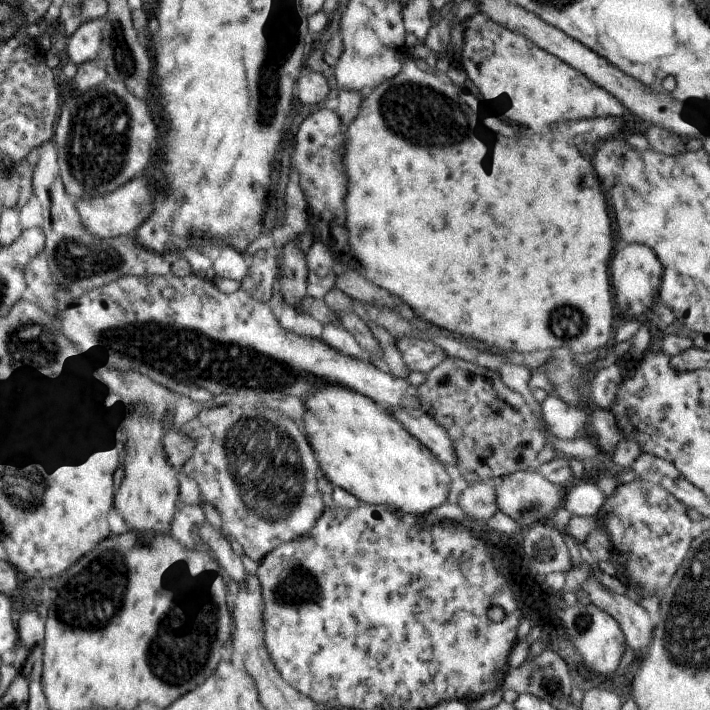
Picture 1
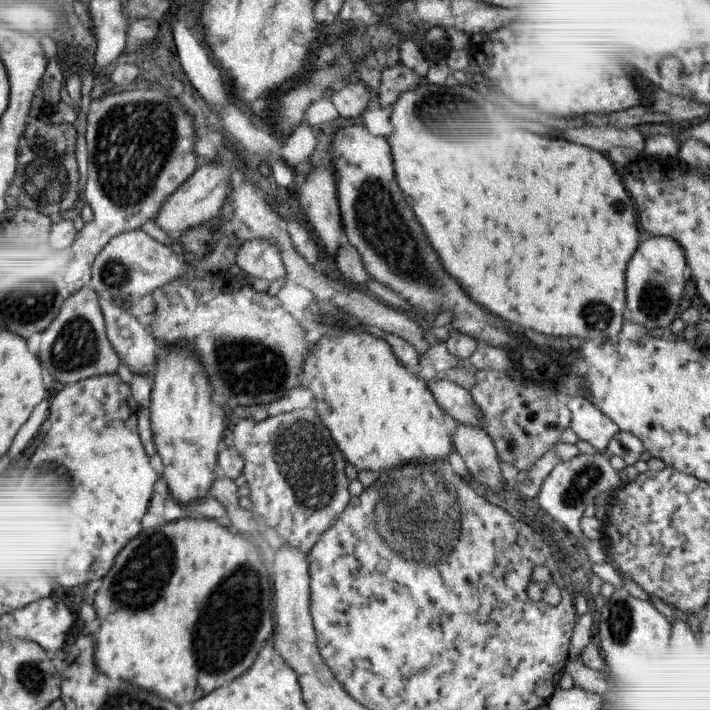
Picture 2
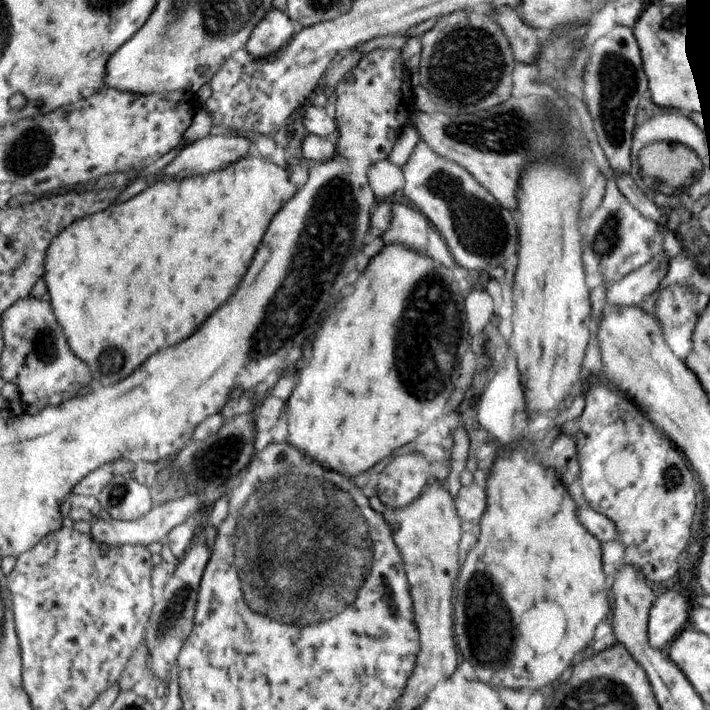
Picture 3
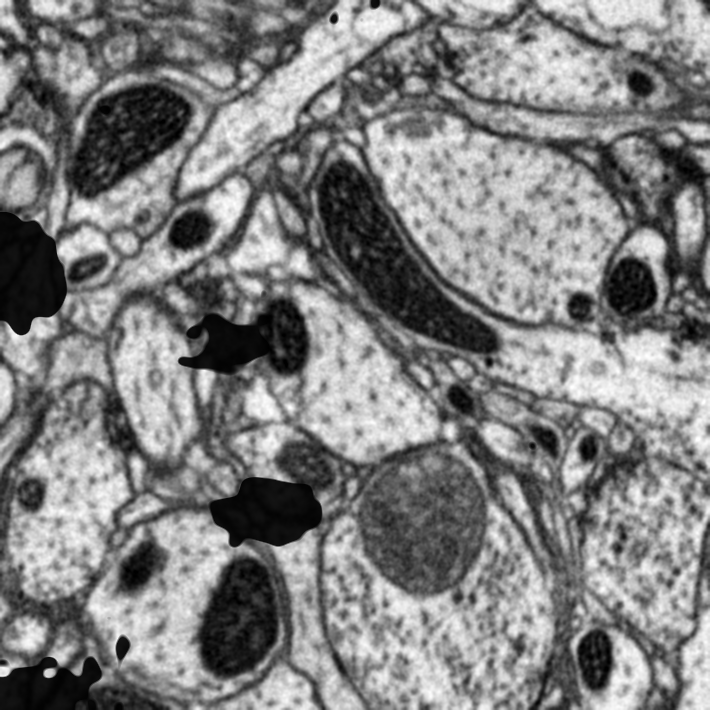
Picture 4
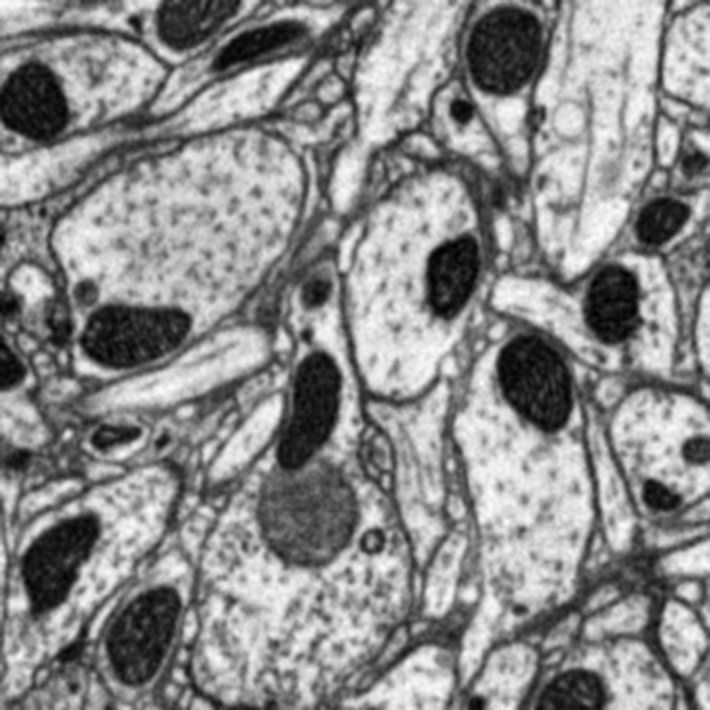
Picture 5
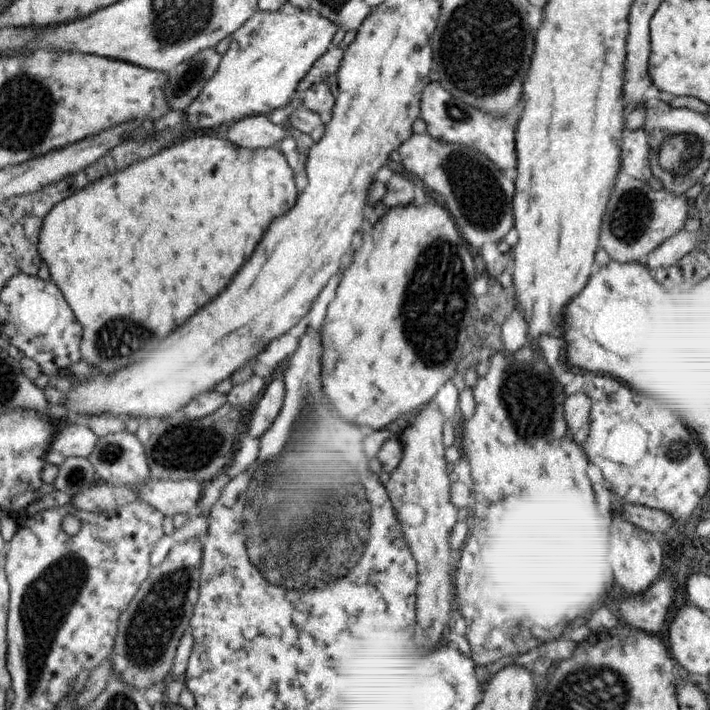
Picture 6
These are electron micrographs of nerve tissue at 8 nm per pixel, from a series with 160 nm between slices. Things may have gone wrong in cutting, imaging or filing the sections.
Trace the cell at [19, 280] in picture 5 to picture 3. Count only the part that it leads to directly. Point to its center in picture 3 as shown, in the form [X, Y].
[34, 355]

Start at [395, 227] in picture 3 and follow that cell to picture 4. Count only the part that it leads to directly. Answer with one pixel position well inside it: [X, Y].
[265, 241]

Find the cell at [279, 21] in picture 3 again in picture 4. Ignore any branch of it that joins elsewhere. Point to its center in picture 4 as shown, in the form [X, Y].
[360, 21]

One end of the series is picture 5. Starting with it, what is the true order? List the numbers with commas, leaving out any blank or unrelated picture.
5, 6, 3, 4, 2, 1

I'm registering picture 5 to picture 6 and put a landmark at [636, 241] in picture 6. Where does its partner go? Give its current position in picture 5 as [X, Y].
[653, 249]

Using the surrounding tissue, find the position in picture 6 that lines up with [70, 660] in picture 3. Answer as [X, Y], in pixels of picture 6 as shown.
[62, 627]

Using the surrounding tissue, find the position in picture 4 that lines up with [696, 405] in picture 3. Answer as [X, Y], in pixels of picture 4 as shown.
[7, 417]

